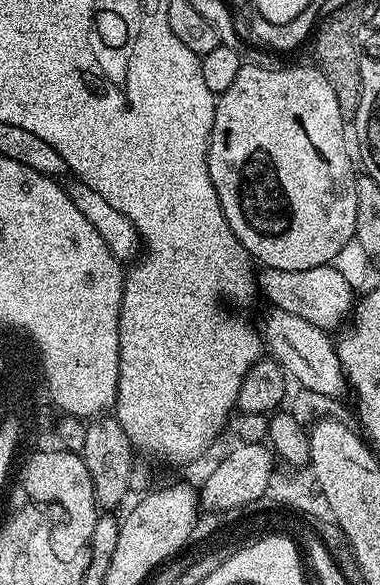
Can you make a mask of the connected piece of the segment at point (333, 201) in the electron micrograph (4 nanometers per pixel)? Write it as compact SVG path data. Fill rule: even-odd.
M244 64L237 72L237 77L233 79L233 84L229 84L229 88L225 88L225 92L218 95L211 129L211 142L207 145L209 176L213 180L217 200L221 204L229 228L256 263L263 262L259 264L264 267L272 266L278 270L308 270L326 266L336 261L335 257L346 248L347 241L350 243L354 239L357 224L357 188L355 187L357 171L351 167L347 146L349 147L349 138L345 133L341 108L337 108L337 95L333 92L333 84L329 84L329 80L325 80L323 73L314 65L266 70L263 66Z

